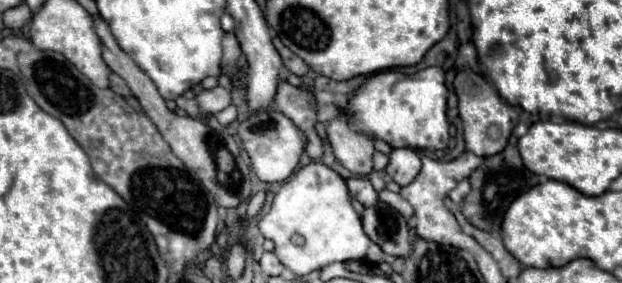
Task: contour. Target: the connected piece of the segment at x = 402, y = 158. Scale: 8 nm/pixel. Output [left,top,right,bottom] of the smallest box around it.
[386,148,422,186]

